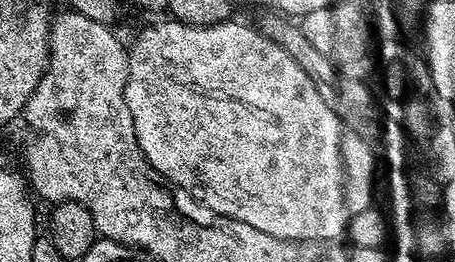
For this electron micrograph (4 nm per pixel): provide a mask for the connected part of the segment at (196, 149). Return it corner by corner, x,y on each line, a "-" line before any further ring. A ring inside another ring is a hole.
168,20
169,22
157,22
154,26
145,26
137,34
133,46
128,47
129,67
127,68
127,84
125,85
125,99
127,100
127,108
131,108
131,120
135,120
135,136
139,140
139,148
143,152
143,156
151,164
151,168
155,168
155,172
159,172
165,179
174,186
181,186
183,190
190,192
202,190
209,197
208,205
214,211
229,220
236,220
243,224
251,224
251,228
259,228
259,232
267,232
267,236
275,236
276,238
286,238
289,242
304,244
304,242
313,242
316,238
333,238
329,240
337,240
337,238
346,233
351,216
355,216
358,212
363,212
363,208
367,208
374,201
373,199
373,162
375,163
375,155
370,146
363,140
347,136
347,131
343,123
339,120
339,116
335,116
335,112
331,112
331,108
327,108
327,104
323,104
323,96
319,96
319,92
315,92
315,84
311,84
311,76
307,76
307,72
303,72
303,68
299,68
299,64
295,64
295,60
291,56
287,56
287,52
283,52
283,48
279,48
279,44
275,44
271,40
267,40
267,36
260,34
252,25
244,26
241,22
230,20
220,22
219,24
211,24
210,26
187,26
183,22
176,20
-
229,194
238,194
241,198
250,198
253,202
262,202
265,206
229,206

